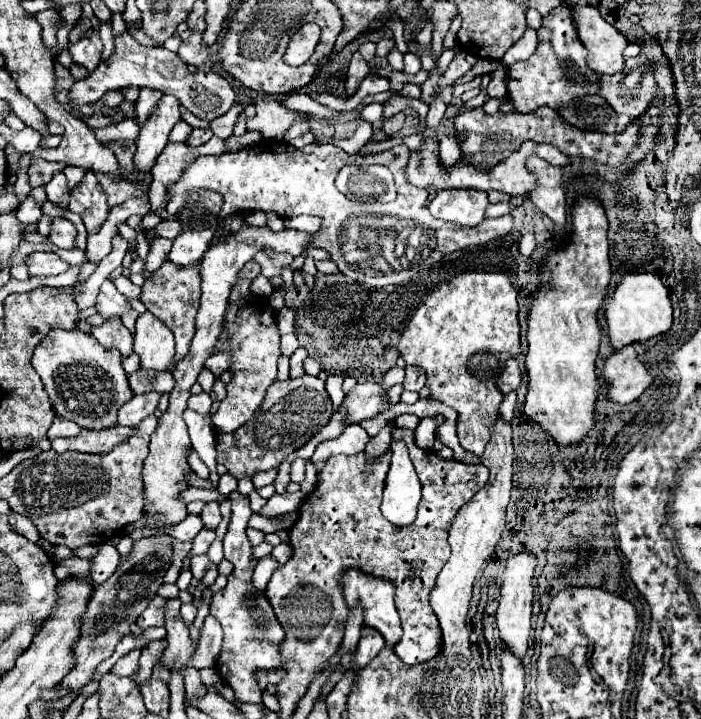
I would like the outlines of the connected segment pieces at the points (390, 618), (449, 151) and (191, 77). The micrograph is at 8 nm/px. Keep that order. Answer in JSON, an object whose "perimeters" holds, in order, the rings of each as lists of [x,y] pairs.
{"perimeters":[[[[351,569],[343,575],[341,583],[347,605],[350,608],[361,607],[363,609],[363,627],[377,629],[385,637],[387,645],[393,647],[401,639],[401,623],[399,623],[399,615],[397,615],[397,609],[395,609],[395,585],[393,585],[393,581],[385,581],[385,579],[367,575],[363,571]]],[[[447,135],[447,137],[441,139],[441,143],[439,143],[439,157],[441,157],[441,167],[443,169],[453,167],[461,159],[461,149],[459,149],[459,143],[455,141],[453,135]]],[[[127,31],[113,37],[115,41],[115,53],[101,61],[99,67],[83,81],[77,81],[71,89],[71,101],[83,105],[83,103],[95,103],[99,101],[107,91],[121,89],[125,85],[135,87],[151,87],[159,89],[163,93],[169,93],[179,99],[179,103],[189,109],[193,115],[205,121],[213,121],[221,115],[225,115],[233,103],[235,103],[235,91],[229,85],[225,77],[213,71],[189,71],[187,65],[177,57],[177,53],[165,49],[165,47],[145,47],[137,39],[133,39]]]]}

